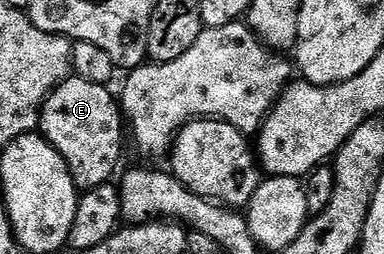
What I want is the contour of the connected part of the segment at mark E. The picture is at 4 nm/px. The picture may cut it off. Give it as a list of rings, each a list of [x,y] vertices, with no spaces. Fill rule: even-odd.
[[[71,76],[61,82],[42,105],[40,133],[49,140],[52,148],[64,156],[79,191],[85,192],[111,181],[114,169],[122,158],[124,115],[117,97],[100,84]]]

